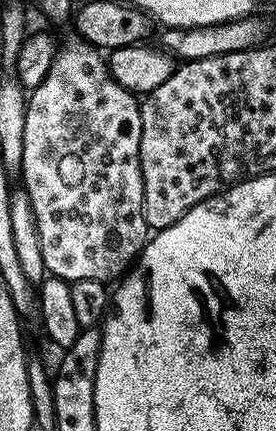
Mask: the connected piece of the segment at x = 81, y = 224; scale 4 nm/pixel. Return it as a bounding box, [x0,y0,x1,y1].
[21,47,149,283]

